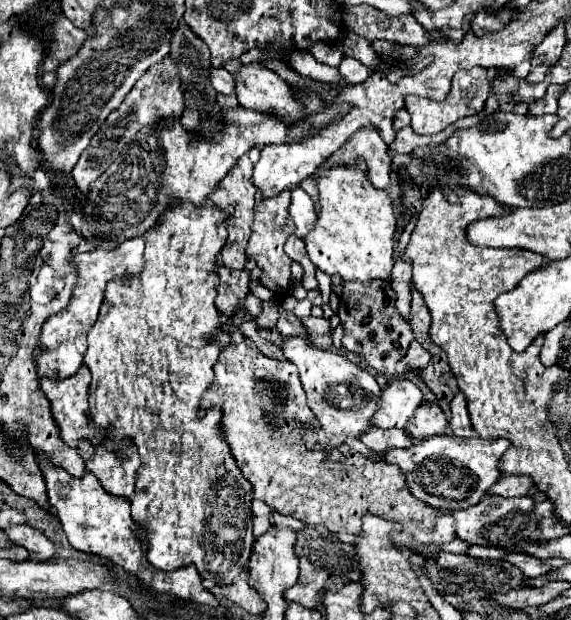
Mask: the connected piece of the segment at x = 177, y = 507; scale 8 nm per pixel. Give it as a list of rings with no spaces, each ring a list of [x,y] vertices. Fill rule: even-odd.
[[[344,55],[338,65],[338,73],[342,77],[340,83],[316,83],[310,89],[290,85],[294,97],[298,97],[304,105],[302,119],[294,123],[284,123],[274,115],[236,107],[220,111],[222,131],[218,135],[186,129],[180,119],[174,119],[172,125],[158,123],[158,127],[144,127],[138,131],[130,147],[124,147],[118,159],[92,183],[84,203],[76,209],[78,221],[74,229],[94,247],[114,247],[114,243],[122,243],[134,235],[146,235],[146,267],[142,275],[134,275],[134,279],[116,279],[106,285],[100,315],[88,333],[84,365],[92,375],[90,419],[94,427],[98,427],[98,431],[110,431],[106,439],[130,439],[142,459],[136,473],[136,489],[130,499],[132,519],[138,521],[138,525],[146,531],[148,563],[162,571],[194,565],[202,579],[210,579],[216,585],[230,585],[246,567],[254,543],[250,517],[252,485],[242,477],[230,447],[222,437],[222,413],[216,407],[210,409],[202,419],[198,417],[198,403],[214,377],[212,367],[216,357],[220,349],[230,343],[230,335],[226,333],[218,333],[216,341],[210,339],[210,335],[222,327],[222,317],[214,305],[214,299],[218,293],[218,255],[228,237],[228,213],[224,207],[216,207],[208,195],[218,189],[218,183],[238,163],[238,159],[248,153],[248,149],[264,147],[268,143],[298,143],[302,135],[310,135],[310,131],[302,131],[298,123],[314,123],[314,131],[318,131],[318,127],[326,127],[326,123],[330,123],[338,111],[320,99],[322,91],[328,87],[342,91],[348,85],[364,83],[374,71],[398,67],[400,63],[406,63],[406,59],[400,59],[398,63],[386,63],[382,59],[378,67],[366,67],[358,59]],[[170,199],[178,199],[178,207],[166,207]]]

